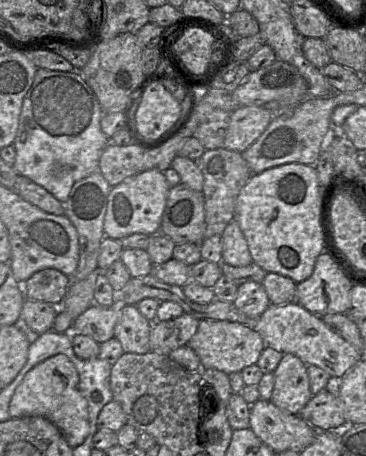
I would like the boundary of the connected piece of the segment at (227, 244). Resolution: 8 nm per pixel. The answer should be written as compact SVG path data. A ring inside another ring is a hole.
M233 219L224 229L222 237L222 262L232 266L246 266L253 262L248 242Z

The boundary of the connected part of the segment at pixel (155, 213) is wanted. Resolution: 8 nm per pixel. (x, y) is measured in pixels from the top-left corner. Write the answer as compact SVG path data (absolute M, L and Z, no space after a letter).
M158 169L144 170L111 187L103 225L105 235L122 239L134 233L153 235L160 232L170 188L165 173Z

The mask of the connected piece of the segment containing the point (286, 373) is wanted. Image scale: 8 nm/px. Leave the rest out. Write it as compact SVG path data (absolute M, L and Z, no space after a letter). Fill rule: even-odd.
M284 353L274 371L274 388L271 402L282 410L298 415L313 394L307 364L299 357Z

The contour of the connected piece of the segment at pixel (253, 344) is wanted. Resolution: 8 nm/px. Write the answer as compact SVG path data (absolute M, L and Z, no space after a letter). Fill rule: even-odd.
M200 319L198 329L187 345L198 355L201 369L212 368L227 375L241 372L244 368L256 364L266 347L263 338L253 325L217 319Z

